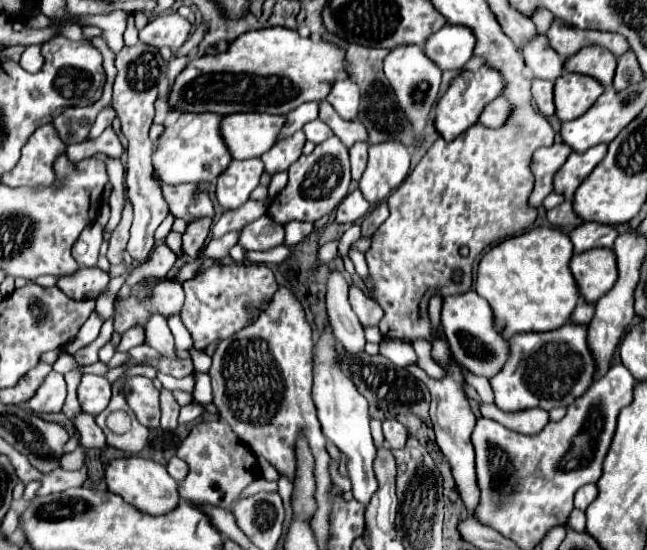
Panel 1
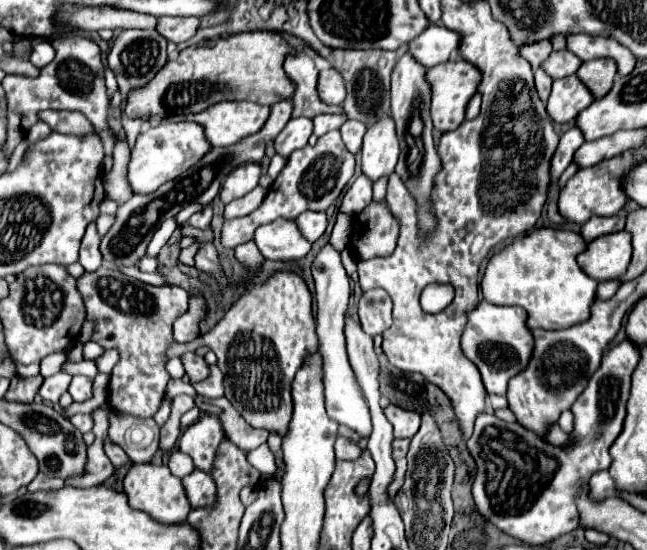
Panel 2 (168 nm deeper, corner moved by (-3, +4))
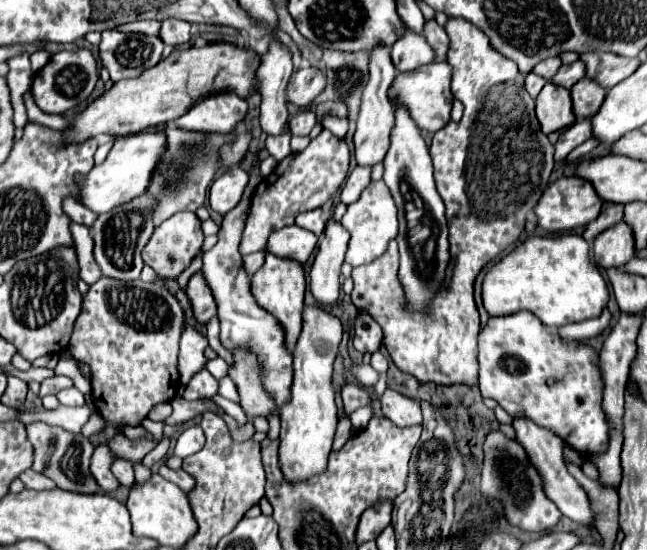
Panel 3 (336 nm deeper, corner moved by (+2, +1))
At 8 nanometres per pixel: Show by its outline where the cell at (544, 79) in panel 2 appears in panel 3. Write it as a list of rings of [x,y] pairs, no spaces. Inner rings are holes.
[[[528,73],[528,75],[526,75],[524,87],[526,87],[526,91],[530,93],[530,97],[536,97],[544,85],[546,85],[546,79],[544,79],[544,77],[540,77],[540,75],[536,75],[536,73]]]

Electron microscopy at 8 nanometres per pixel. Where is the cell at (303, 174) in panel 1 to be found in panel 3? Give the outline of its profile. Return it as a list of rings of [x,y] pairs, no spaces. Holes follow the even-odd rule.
[[[322,129],[322,133],[312,139],[302,153],[292,153],[284,161],[280,161],[278,167],[266,179],[262,179],[262,183],[254,191],[252,211],[242,233],[240,253],[248,255],[254,251],[266,251],[266,243],[272,231],[292,225],[298,213],[322,207],[346,179],[348,165],[348,145],[336,135],[332,135],[328,129]]]

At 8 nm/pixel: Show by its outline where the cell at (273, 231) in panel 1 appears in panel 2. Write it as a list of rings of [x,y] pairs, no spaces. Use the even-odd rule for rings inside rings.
[[[285,218],[257,228],[253,242],[267,260],[299,260],[311,250],[311,244],[301,236],[295,222]]]

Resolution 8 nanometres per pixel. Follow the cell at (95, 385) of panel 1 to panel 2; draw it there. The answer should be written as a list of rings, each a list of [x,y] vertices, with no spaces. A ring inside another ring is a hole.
[[[73,376],[73,382],[69,386],[69,394],[75,402],[85,402],[93,396],[93,380],[89,376]]]

